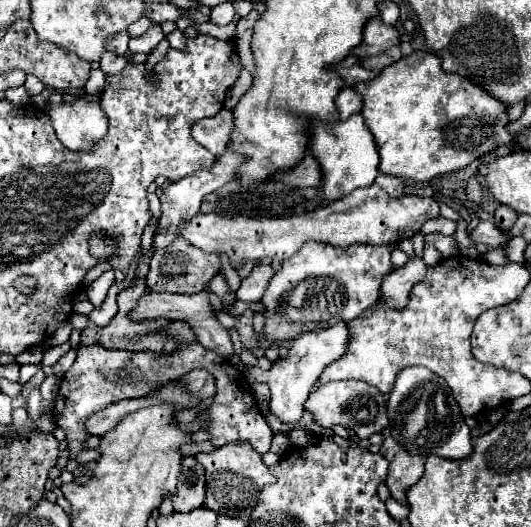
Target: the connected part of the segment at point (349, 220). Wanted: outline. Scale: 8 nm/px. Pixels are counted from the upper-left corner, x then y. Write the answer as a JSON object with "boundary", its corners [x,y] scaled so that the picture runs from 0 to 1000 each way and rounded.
{"boundary":[[[716,353],[674,357],[652,376],[640,376],[618,391],[606,391],[584,406],[546,414],[501,414],[501,410],[426,410],[426,406],[369,406],[365,414],[339,425],[335,444],[362,467],[384,478],[426,482],[441,512],[463,493],[542,493],[554,486],[576,455],[621,459],[640,471],[655,471],[670,459],[685,463],[734,463],[776,452],[806,414],[829,410],[825,383],[795,372],[753,372],[734,376]]]}

